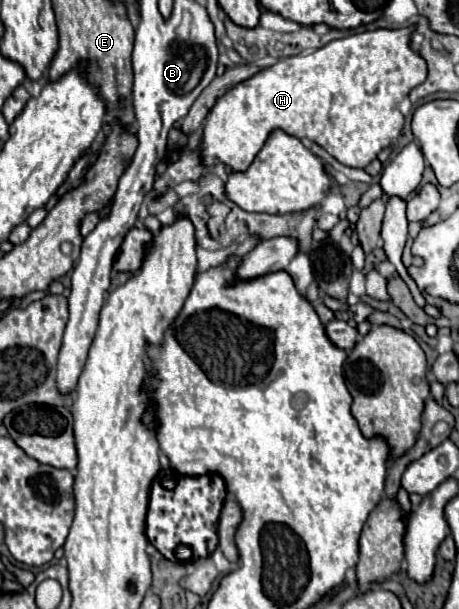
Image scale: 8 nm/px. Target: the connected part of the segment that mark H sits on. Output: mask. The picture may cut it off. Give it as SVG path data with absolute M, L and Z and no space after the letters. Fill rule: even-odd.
M415 26L397 30L377 28L333 40L311 54L281 58L253 78L227 90L227 94L221 96L209 110L207 124L203 128L203 164L209 168L217 162L223 162L227 170L243 172L249 168L249 164L265 144L267 136L275 128L281 128L291 136L317 142L345 166L365 168L371 160L377 158L383 148L391 146L391 142L401 134L405 118L399 110L399 104L415 86L419 86L427 78L425 60L411 48L413 30Z

